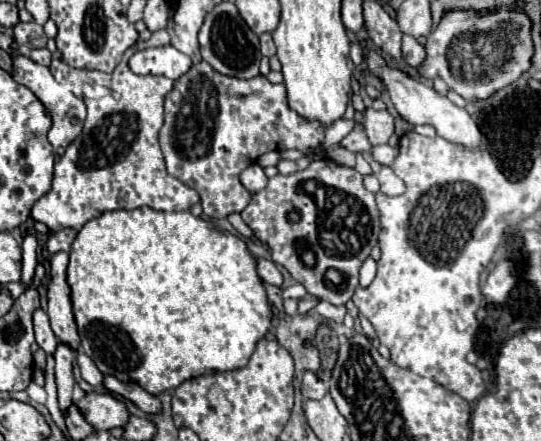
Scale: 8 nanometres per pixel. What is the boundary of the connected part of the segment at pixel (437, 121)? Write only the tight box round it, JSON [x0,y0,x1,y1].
[365,51,481,149]

